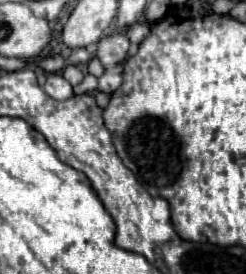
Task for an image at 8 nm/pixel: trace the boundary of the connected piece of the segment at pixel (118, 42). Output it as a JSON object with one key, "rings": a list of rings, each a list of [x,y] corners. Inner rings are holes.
{"rings":[[[108,35],[98,43],[98,59],[104,65],[104,75],[98,79],[98,91],[114,93],[122,85],[122,69],[128,59],[130,41],[126,35]]]}

